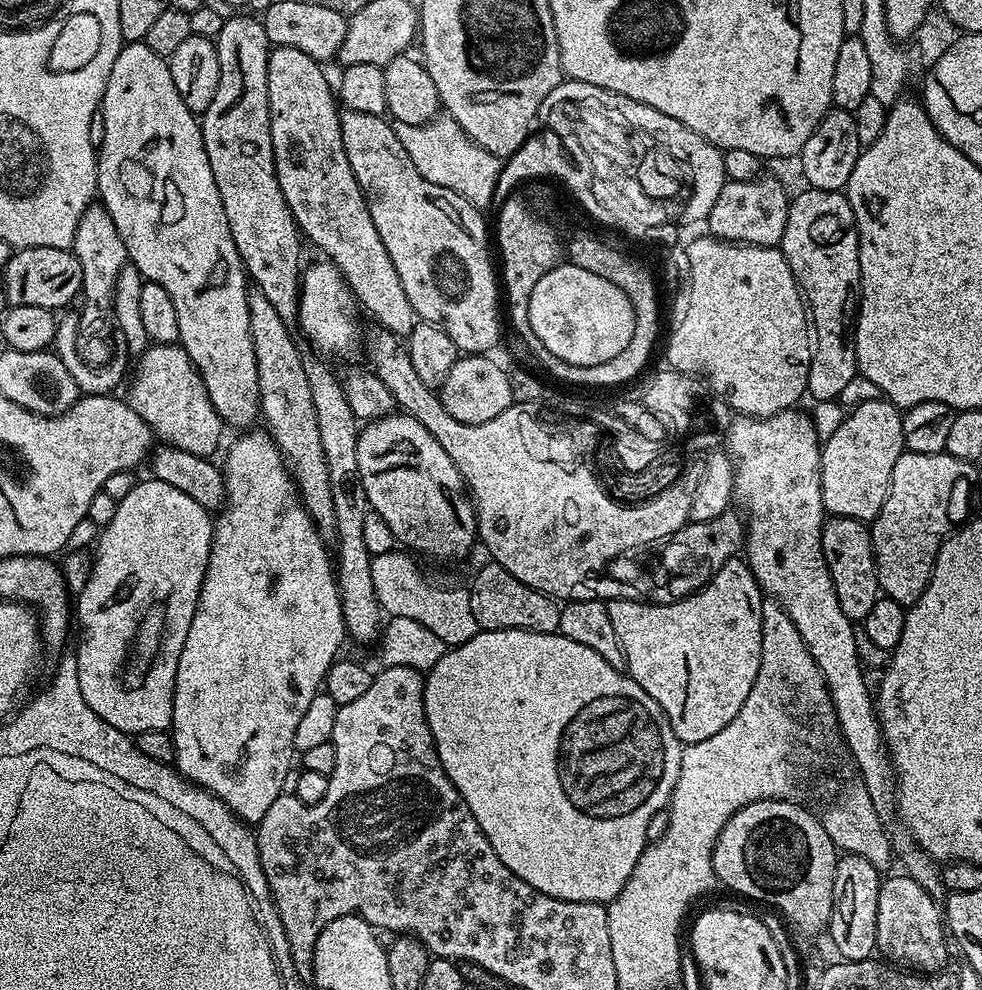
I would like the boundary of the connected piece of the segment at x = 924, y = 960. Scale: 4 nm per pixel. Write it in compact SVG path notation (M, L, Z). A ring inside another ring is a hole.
M889 875L878 894L878 938L876 946L885 961L916 974L936 974L948 960L946 920L937 897L931 896L909 876Z

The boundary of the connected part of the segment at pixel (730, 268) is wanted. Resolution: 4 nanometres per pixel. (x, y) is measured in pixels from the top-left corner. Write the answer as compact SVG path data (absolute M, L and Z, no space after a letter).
M702 240L692 246L689 258L690 281L686 285L687 292L689 291L688 305L685 306L684 313L681 314L680 321L677 322L676 329L668 340L667 367L677 372L691 374L693 377L701 376L705 380L703 383L719 396L733 413L742 416L763 418L795 409L799 405L796 403L799 402L800 395L803 397L808 391L808 371L814 355L814 344L810 339L810 317L806 311L806 301L779 247L763 248L753 244L734 244L731 240Z

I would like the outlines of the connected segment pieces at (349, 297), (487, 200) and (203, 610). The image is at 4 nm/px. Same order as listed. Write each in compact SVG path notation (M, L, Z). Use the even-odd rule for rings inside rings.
M331 262L312 264L303 269L300 282L299 331L304 331L304 340L321 353L340 352L347 344L352 344L359 334L356 325L358 301L352 293L352 287L344 280L340 269Z
M447 114L437 115L435 120L427 124L410 126L409 124L396 124L398 142L410 154L410 162L426 182L434 182L434 186L446 186L446 190L454 190L466 202L476 208L487 209L494 198L494 186L498 186L501 157L490 154L490 150L482 150L482 146L475 144L468 137L466 130L454 122L454 118Z
M248 430L243 433L241 440L236 440L228 448L228 457L222 463L224 473L224 495L226 503L222 511L215 517L212 529L212 549L208 559L208 569L202 582L200 601L194 610L194 622L190 622L190 634L186 634L186 646L178 658L178 670L174 682L174 698L172 699L172 741L176 747L175 769L183 779L195 787L217 796L238 819L249 826L260 823L260 819L274 806L274 802L285 791L284 783L288 780L288 771L292 768L294 755L294 734L298 722L321 691L330 666L335 664L341 655L340 647L346 641L344 631L344 615L340 601L337 573L334 571L334 560L330 548L326 545L325 537L316 529L312 516L300 501L296 484L288 475L284 459L280 457L278 446L267 431Z

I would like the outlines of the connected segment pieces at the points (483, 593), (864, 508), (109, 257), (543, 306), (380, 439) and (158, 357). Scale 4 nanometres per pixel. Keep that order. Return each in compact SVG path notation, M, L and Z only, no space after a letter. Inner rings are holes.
M488 562L485 568L476 572L470 583L470 606L481 629L493 632L499 628L530 630L531 632L554 632L560 626L561 605L544 592L526 586L501 564Z
M875 399L862 401L823 441L820 450L820 481L824 511L829 517L845 516L871 522L882 510L882 502L886 502L890 478L894 474L894 462L898 462L898 458L906 450L902 434L904 417L901 409L891 400Z
M94 202L82 214L82 222L78 222L78 230L70 249L82 266L82 296L88 299L84 308L84 320L92 324L96 320L96 312L111 313L115 298L115 284L119 272L129 263L128 251L114 226L114 218L104 208L103 204Z
M561 262L542 274L538 286L534 286L534 294L530 294L528 309L530 326L534 326L538 342L542 342L554 358L583 368L610 362L614 354L622 354L626 342L632 340L636 325L636 312L622 288L571 262Z
M403 414L367 421L359 429L357 450L358 470L368 507L384 519L405 549L416 554L421 552L424 556L437 556L440 560L460 560L471 550L472 543L477 543L476 509L472 497L454 462L450 462L450 454L438 446L434 434L430 434L422 422Z
M179 343L152 344L142 356L136 368L136 381L132 384L132 409L152 427L165 445L186 450L195 456L215 457L220 448L220 435L226 425L220 419L206 394L206 386L192 365L192 360Z

